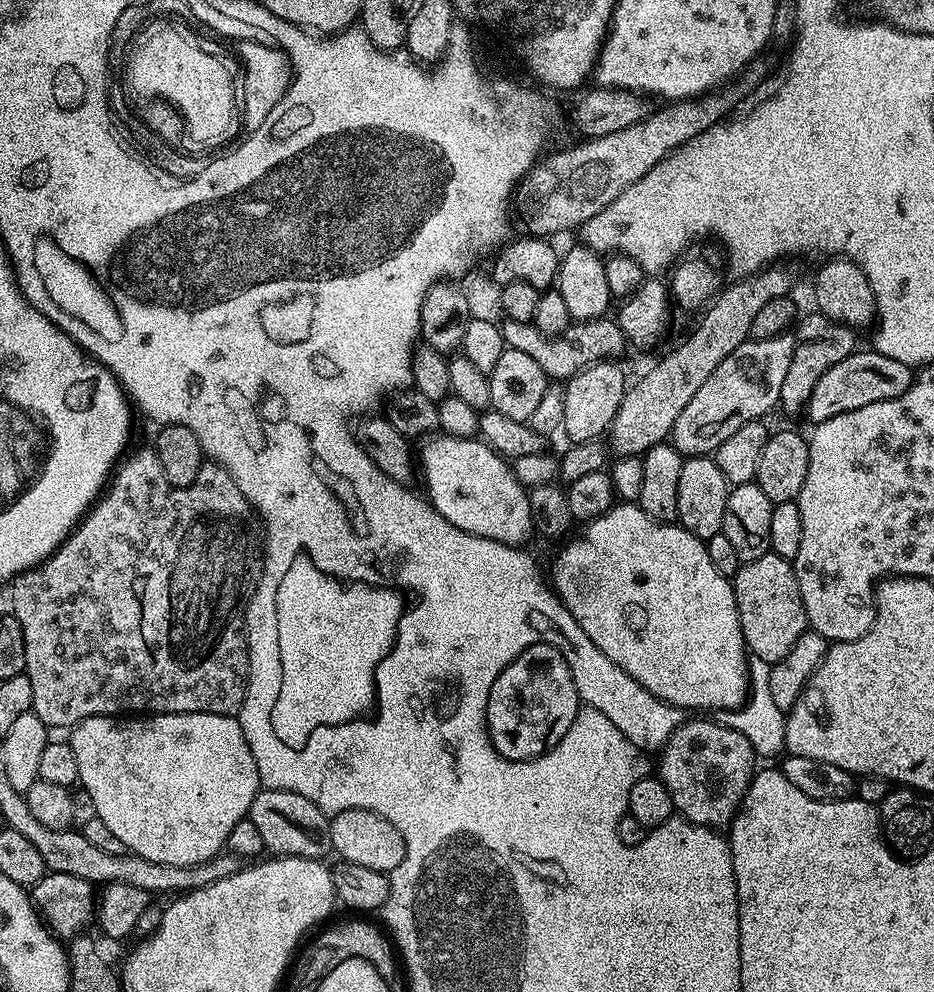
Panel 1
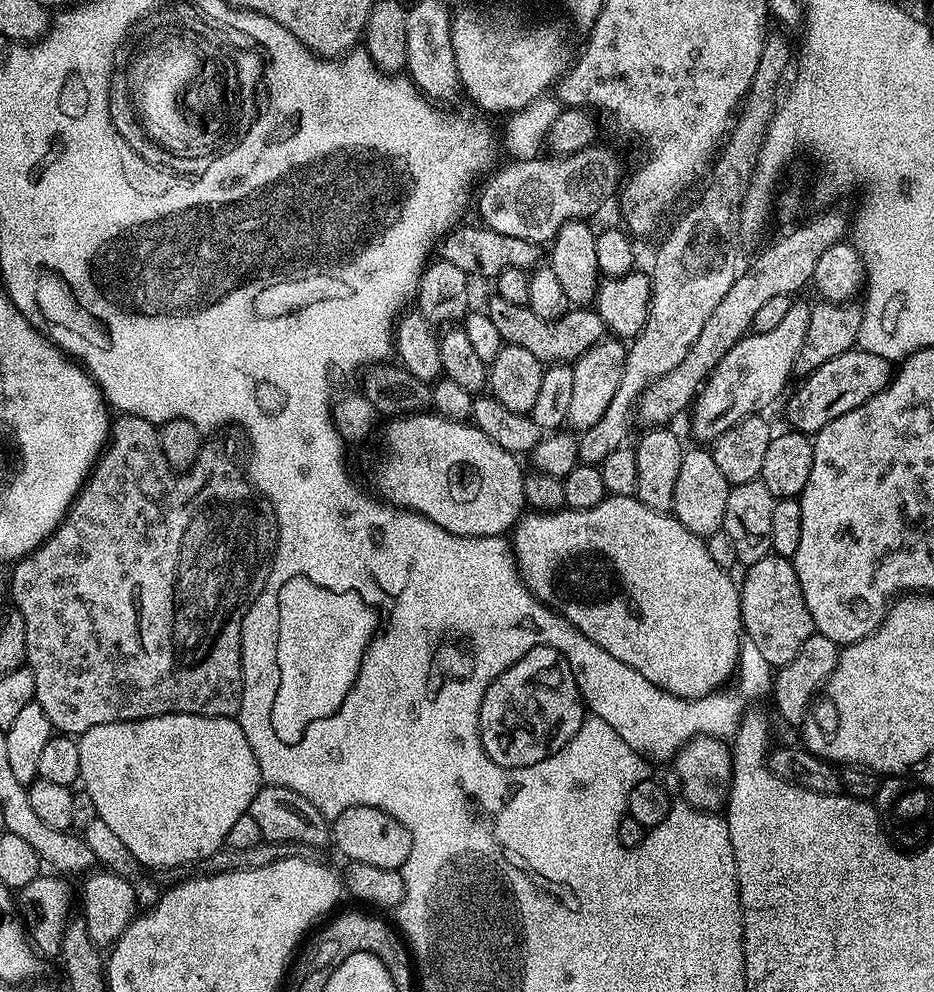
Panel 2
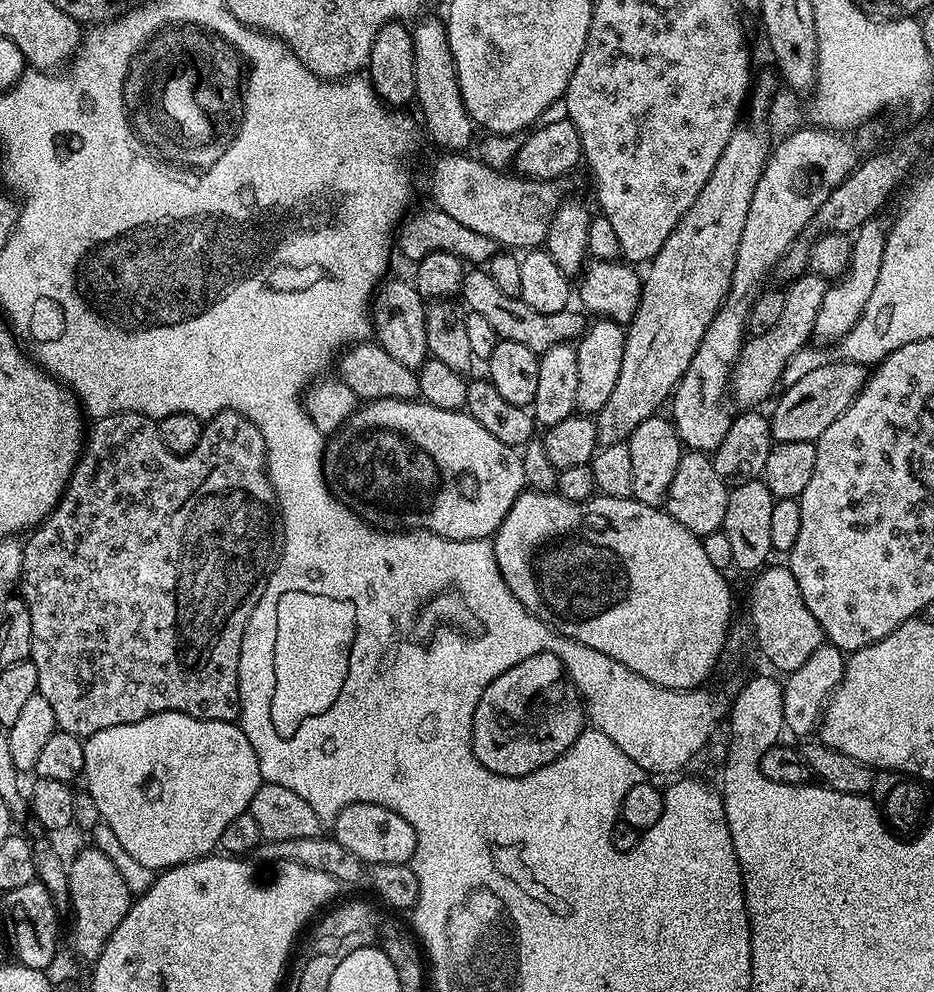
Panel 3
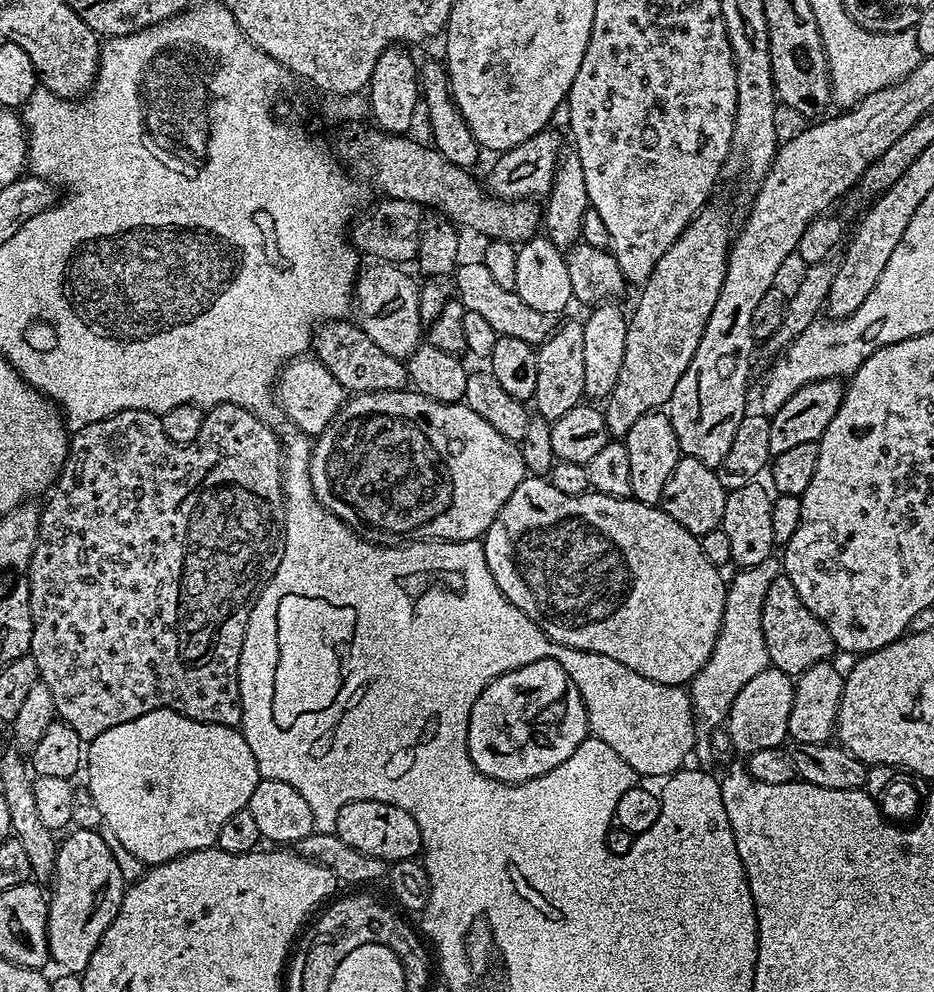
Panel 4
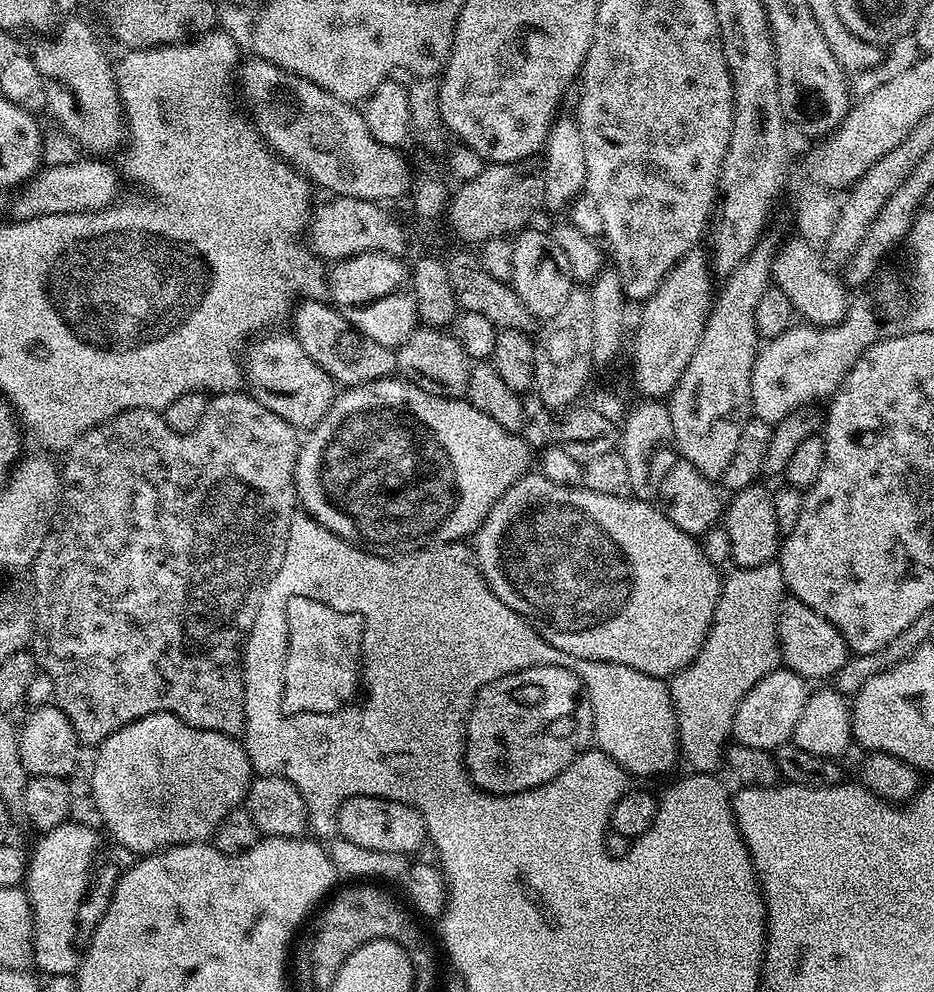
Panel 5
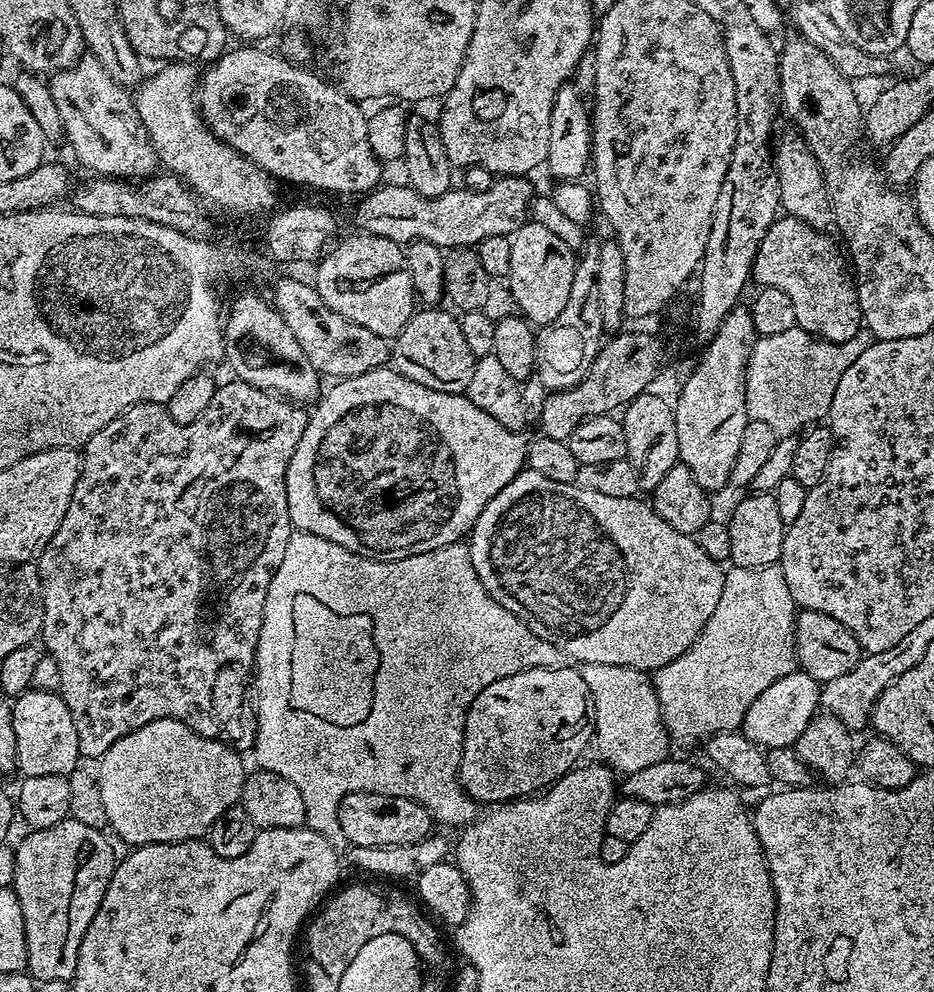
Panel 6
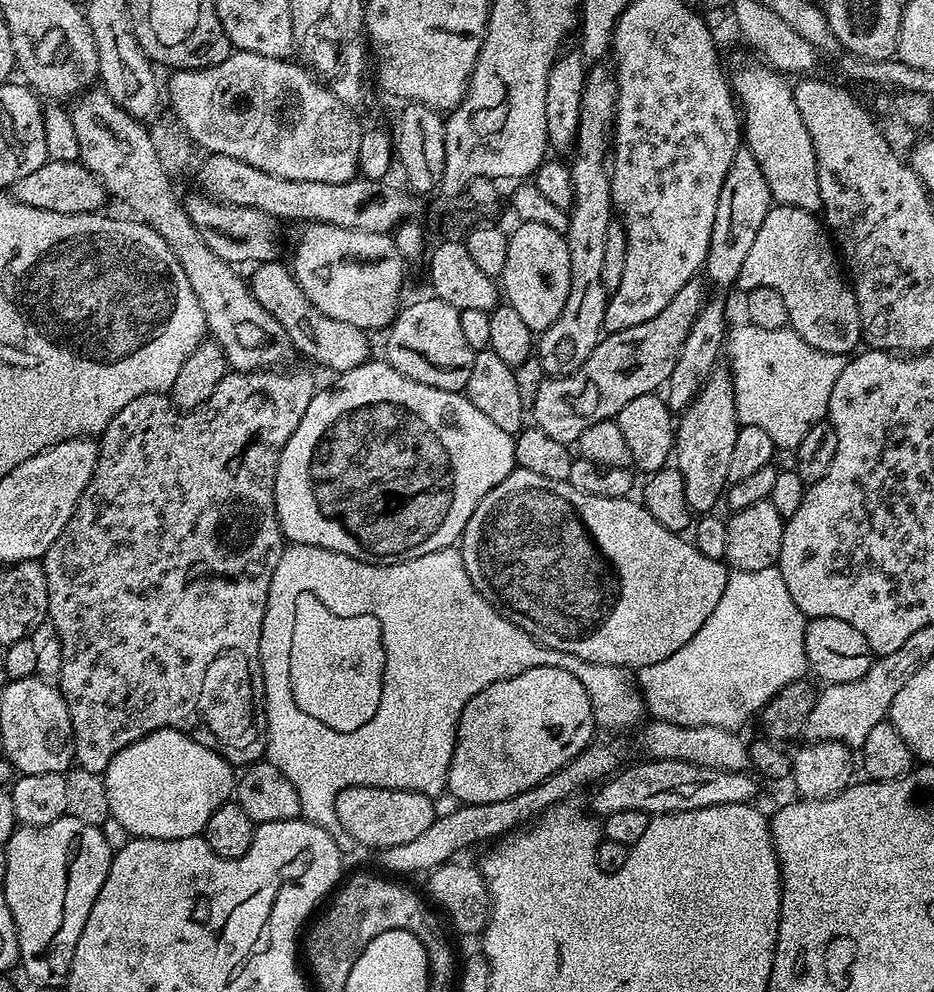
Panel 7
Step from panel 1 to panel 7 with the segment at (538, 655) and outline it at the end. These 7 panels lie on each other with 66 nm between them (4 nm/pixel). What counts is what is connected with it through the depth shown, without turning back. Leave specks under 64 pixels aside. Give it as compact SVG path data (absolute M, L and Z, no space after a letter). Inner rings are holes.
M534 666L522 674L514 674L505 680L486 686L462 710L462 718L456 727L456 745L448 767L447 791L452 792L460 804L485 804L506 802L514 794L522 794L538 786L550 774L562 770L583 748L593 743L592 732L597 731L592 713L592 700L586 694L586 686L558 666Z

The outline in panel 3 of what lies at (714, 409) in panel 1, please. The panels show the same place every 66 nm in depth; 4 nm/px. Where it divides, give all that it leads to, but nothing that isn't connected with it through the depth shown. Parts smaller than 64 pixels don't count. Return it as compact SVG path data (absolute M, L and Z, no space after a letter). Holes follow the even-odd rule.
M805 274L795 277L789 284L792 285L784 292L786 310L782 310L782 318L778 318L778 323L771 330L766 330L766 334L745 339L740 356L732 366L730 396L735 403L737 400L741 404L741 409L760 406L768 395L771 397L777 391L776 383L781 383L785 366L797 359L796 351L807 340L813 339L814 318L818 318L818 309L822 306L829 281L822 276Z

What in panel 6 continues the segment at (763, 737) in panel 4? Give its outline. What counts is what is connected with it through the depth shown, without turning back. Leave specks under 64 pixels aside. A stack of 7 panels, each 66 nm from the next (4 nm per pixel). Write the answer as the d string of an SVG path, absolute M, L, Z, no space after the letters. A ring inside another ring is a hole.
M799 670L786 674L786 678L778 678L778 682L774 682L766 690L762 690L762 694L758 694L758 698L754 698L754 702L750 702L750 710L746 710L746 718L742 725L745 738L761 746L787 745L790 740L788 732L799 734L802 730L806 730L808 723L817 716L820 708L821 687L821 681L810 678L810 674Z

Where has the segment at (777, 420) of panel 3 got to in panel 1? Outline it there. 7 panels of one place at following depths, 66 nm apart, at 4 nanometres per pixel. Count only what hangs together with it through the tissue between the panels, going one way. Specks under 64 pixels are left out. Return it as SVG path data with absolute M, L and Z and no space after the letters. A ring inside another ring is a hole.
M854 351L842 358L842 362L831 364L826 374L822 374L818 382L814 382L814 390L810 390L806 416L812 419L813 425L817 425L826 422L826 418L834 418L846 410L862 410L862 406L898 398L898 394L902 394L911 386L913 379L913 365L894 362L894 358L890 358L887 351Z

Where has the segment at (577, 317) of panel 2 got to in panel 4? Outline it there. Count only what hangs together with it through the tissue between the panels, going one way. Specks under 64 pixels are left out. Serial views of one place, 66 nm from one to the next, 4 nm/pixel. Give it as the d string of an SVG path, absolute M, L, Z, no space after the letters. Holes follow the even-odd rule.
M482 262L476 264L461 263L454 273L456 297L464 304L465 312L479 314L486 318L490 326L494 326L497 336L522 338L522 342L533 346L541 345L558 327L556 316L546 314L542 310L534 310L534 306L526 306L517 292L506 290L490 278L490 270Z

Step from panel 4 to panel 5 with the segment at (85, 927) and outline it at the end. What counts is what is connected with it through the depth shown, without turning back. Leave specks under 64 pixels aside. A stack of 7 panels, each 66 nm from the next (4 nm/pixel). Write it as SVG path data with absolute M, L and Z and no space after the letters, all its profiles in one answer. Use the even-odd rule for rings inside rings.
M65 822L47 829L28 857L26 891L32 903L34 964L48 976L79 969L84 949L112 900L118 869L100 834L97 829Z

